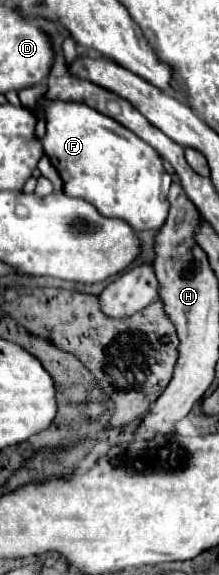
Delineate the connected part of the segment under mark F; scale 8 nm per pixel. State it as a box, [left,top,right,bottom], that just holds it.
[42,102,172,232]

